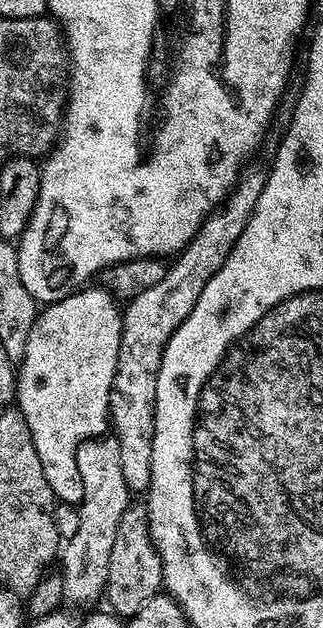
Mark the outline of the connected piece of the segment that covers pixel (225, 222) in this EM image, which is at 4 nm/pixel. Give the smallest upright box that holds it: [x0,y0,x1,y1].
[109,164,267,494]

